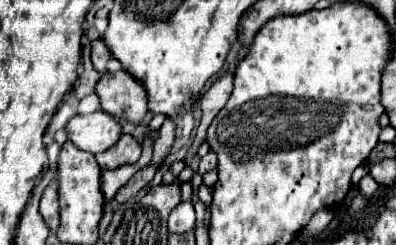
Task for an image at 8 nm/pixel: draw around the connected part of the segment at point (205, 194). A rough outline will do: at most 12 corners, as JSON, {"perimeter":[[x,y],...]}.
{"perimeter":[[206,185],[198,188],[199,200],[207,205],[204,224],[208,227],[211,215],[212,189]]}

